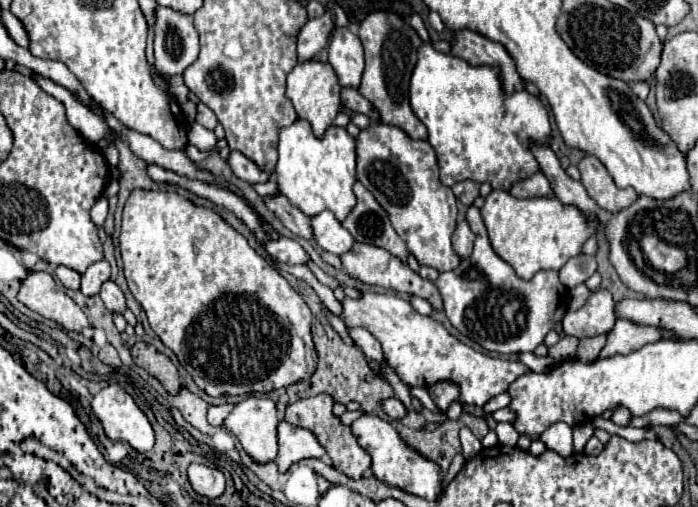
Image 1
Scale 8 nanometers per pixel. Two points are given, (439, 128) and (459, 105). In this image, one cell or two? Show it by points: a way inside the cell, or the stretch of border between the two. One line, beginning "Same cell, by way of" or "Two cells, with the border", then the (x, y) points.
Same cell, by way of (448, 117)

